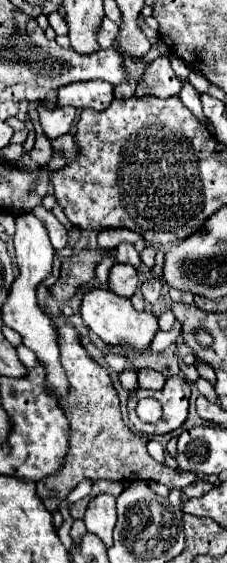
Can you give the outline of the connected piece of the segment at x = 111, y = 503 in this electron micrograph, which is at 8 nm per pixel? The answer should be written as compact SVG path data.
M97 495L91 499L85 511L85 525L87 531L103 539L107 547L113 545L113 527L117 523L115 511L115 497L113 495Z

